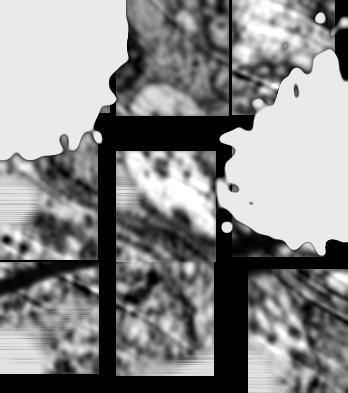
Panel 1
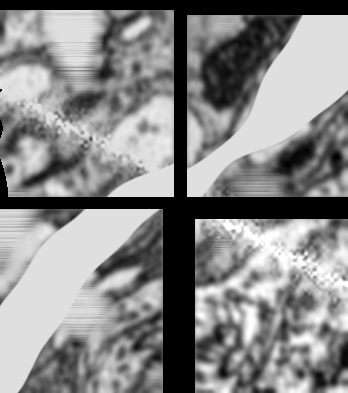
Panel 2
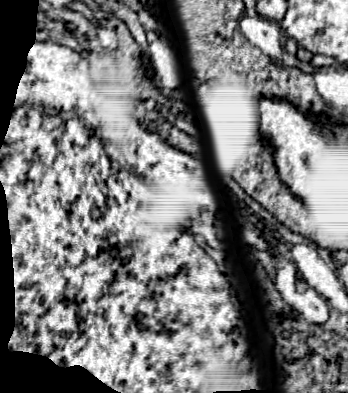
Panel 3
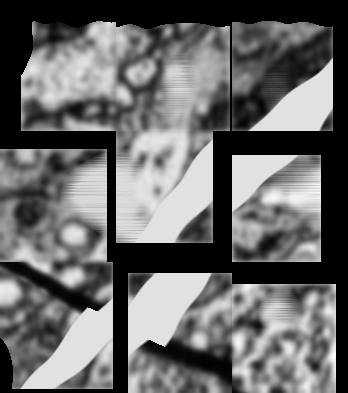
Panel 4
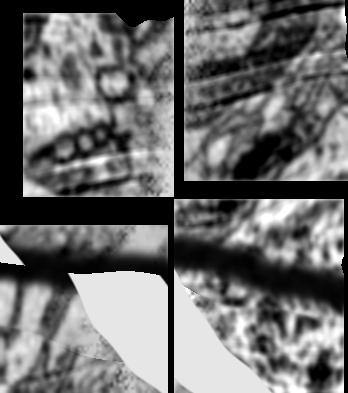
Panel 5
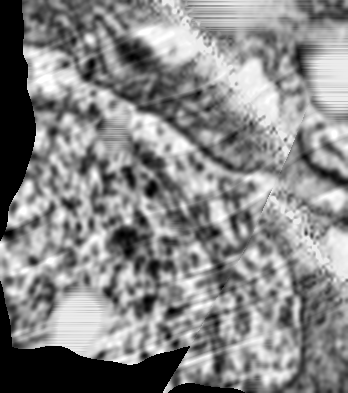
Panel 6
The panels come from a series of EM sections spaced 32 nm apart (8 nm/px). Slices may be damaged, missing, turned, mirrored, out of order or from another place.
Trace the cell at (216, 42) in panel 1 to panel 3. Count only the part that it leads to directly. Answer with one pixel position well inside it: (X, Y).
(274, 8)

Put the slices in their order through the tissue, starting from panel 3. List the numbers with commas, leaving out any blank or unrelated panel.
3, 6, 2, 5, 4, 1

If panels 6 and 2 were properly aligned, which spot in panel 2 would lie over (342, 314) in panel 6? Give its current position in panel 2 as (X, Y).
(53, 380)

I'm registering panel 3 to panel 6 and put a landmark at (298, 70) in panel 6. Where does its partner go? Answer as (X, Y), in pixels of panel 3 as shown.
(259, 125)

